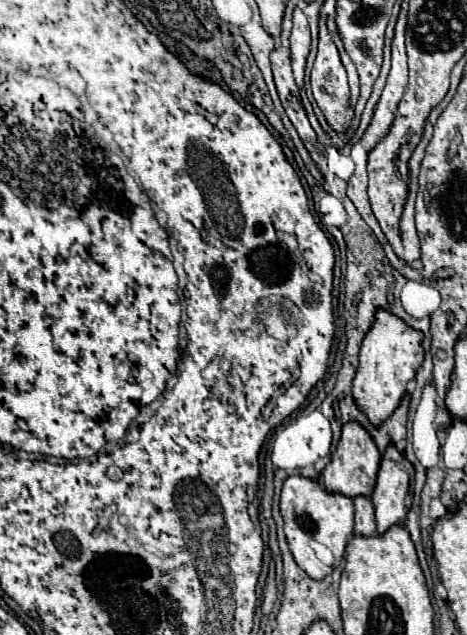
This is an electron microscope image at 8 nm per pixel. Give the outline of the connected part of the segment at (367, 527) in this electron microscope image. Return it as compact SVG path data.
M356 497L356 529L354 533L360 535L374 535L376 533L376 517L374 517L374 505L370 497Z

